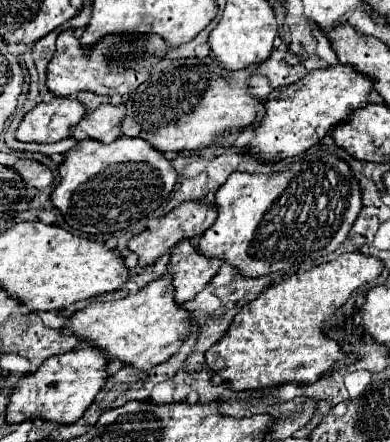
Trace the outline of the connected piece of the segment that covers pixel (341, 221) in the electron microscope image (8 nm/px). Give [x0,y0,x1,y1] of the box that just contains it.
[197,154,363,278]

